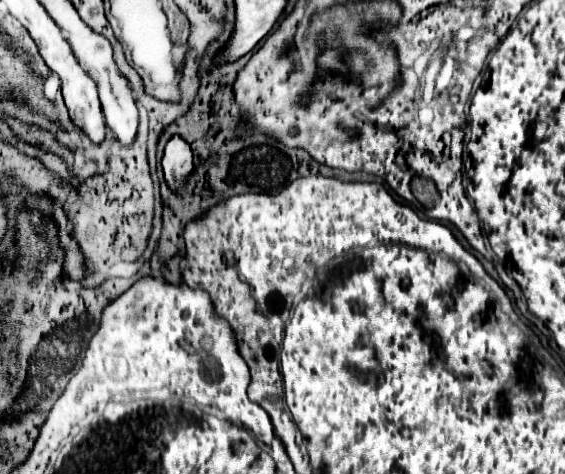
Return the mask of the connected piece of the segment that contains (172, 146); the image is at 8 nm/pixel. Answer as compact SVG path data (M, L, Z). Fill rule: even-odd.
M172 136L164 146L162 156L162 168L164 176L170 188L182 188L188 182L188 176L192 172L192 150L186 140L180 136Z

